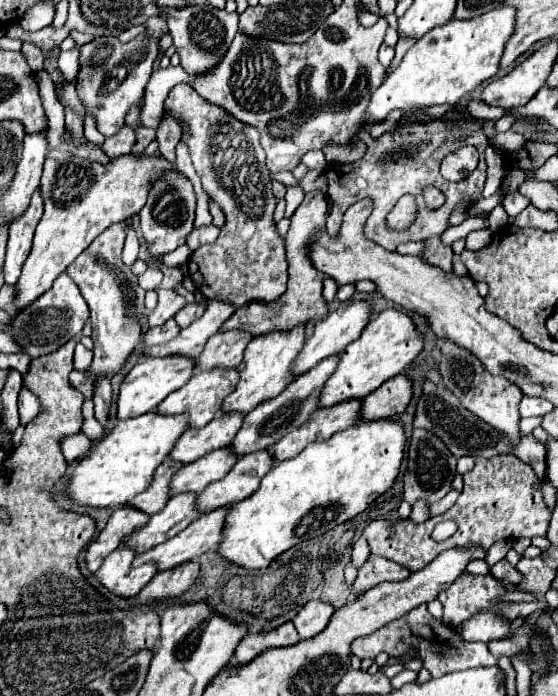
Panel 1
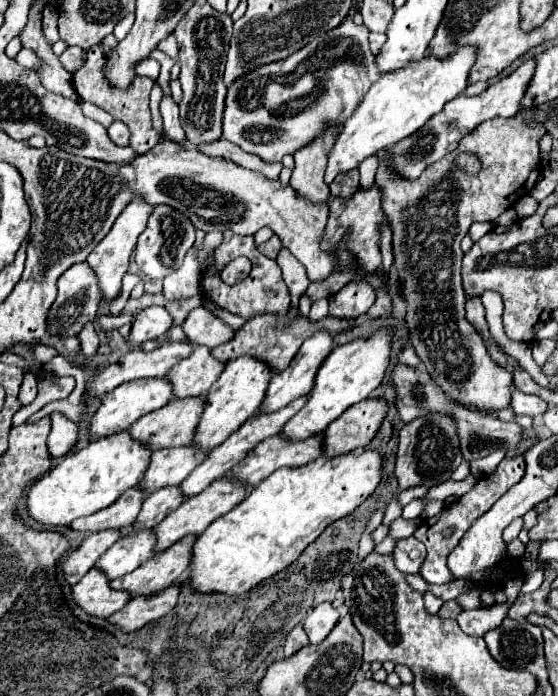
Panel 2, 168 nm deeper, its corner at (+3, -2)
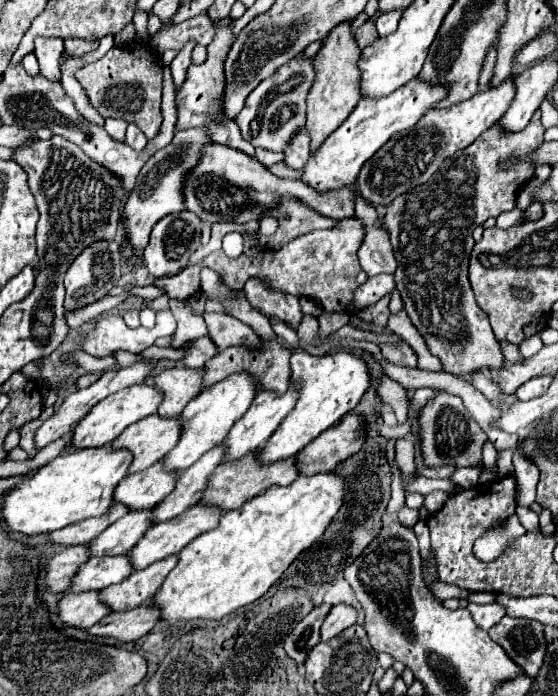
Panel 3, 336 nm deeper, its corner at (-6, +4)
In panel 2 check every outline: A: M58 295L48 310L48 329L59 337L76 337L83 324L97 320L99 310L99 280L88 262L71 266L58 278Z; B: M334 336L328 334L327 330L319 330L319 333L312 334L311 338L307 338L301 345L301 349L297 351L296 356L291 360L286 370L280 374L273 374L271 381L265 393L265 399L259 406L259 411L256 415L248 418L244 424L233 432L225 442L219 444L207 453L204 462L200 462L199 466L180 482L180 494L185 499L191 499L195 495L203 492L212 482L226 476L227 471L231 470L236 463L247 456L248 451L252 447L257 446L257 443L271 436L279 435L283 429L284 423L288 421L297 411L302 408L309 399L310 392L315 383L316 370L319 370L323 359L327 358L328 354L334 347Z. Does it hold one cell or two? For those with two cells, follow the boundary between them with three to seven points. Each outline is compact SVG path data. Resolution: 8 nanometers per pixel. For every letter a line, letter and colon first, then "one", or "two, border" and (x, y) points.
A: one
B: two, border (308, 395), (305, 394), (297, 397), (274, 412), (257, 412)

